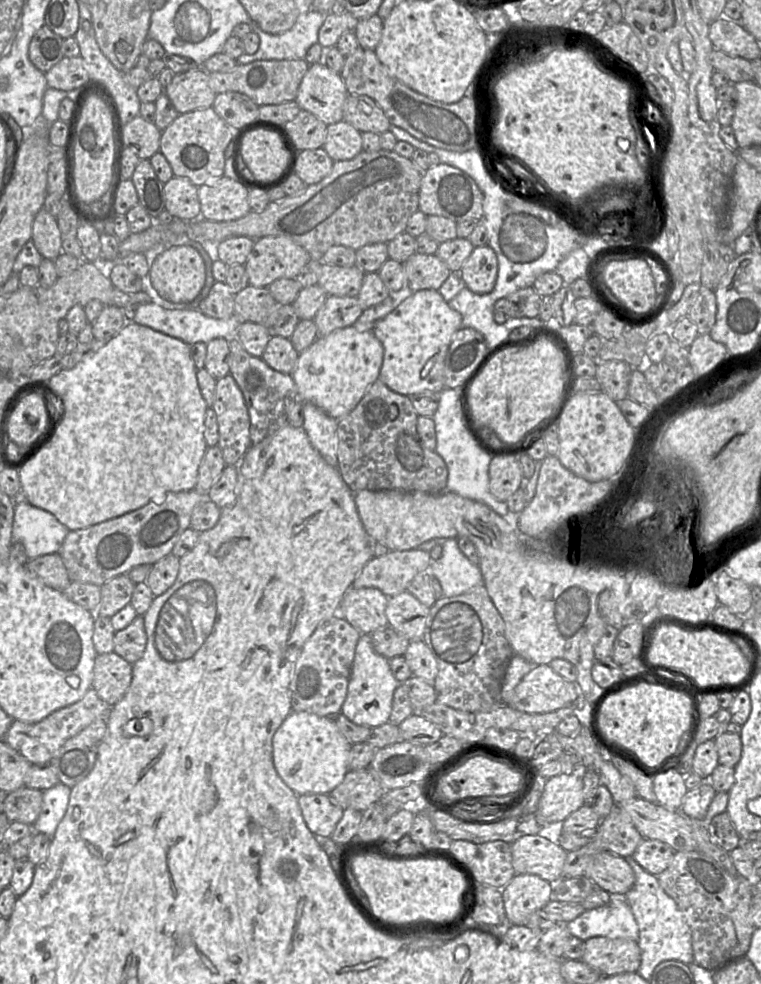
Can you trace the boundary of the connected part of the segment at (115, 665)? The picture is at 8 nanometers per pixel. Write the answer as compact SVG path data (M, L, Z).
M114 652L97 654L92 688L108 706L115 705L132 681L132 665Z

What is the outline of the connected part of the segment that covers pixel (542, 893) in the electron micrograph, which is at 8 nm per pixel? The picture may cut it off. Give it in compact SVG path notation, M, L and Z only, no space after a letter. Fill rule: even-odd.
M516 874L502 889L508 925L524 926L530 915L553 899L554 885L533 874Z

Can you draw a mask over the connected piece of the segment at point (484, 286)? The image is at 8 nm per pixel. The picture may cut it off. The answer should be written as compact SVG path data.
M490 246L474 247L463 263L459 276L469 290L476 294L490 293L496 283L498 263Z

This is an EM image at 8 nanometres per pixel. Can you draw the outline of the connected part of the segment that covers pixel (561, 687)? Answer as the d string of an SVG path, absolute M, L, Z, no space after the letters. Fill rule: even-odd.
M534 665L512 691L509 706L528 714L543 714L573 706L580 701L579 690L549 665Z

